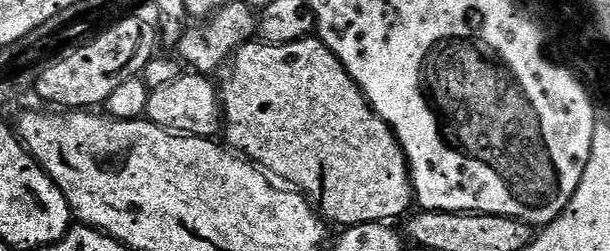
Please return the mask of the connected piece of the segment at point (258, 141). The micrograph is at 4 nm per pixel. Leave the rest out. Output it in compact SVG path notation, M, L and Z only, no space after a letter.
M308 38L288 44L265 44L262 42L245 44L235 53L226 76L227 81L224 82L223 88L221 84L221 120L225 125L225 136L227 132L228 141L226 140L226 143L236 153L242 154L250 163L266 170L272 177L280 176L284 180L284 182L282 181L284 185L290 186L311 198L319 196L317 211L324 221L330 222L332 225L334 225L333 223L339 224L338 226L382 224L384 222L395 222L398 216L400 218L406 217L412 211L411 170L407 166L407 156L403 153L403 147L399 145L395 131L371 109L370 102L357 86L357 82L353 82L353 78L349 78L345 66L341 66L341 62L335 57L333 50L326 48L319 39Z

